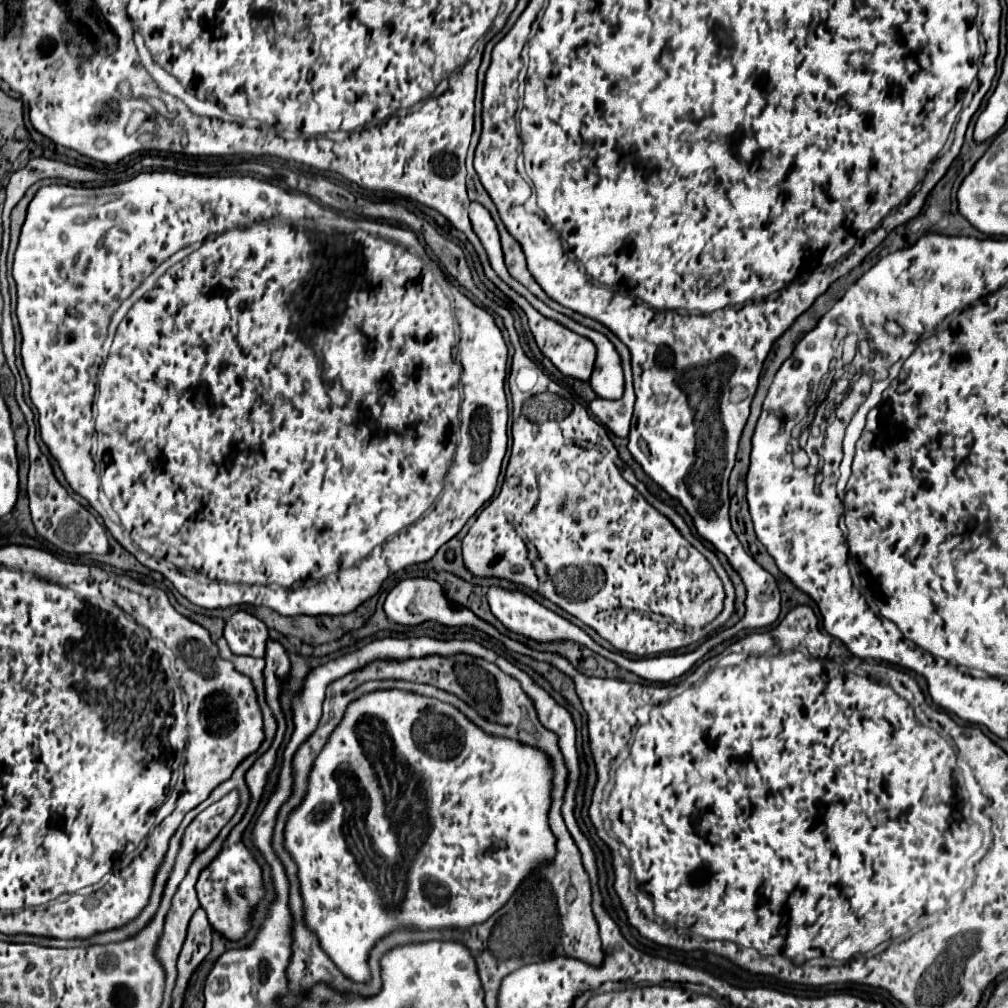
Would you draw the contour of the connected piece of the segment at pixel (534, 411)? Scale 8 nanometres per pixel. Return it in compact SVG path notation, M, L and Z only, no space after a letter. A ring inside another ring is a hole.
M359 200L359 204L361 204L361 212L367 218L375 218L375 220L381 218L387 222L401 224L413 232L421 232L435 256L441 258L441 264L445 266L447 274L455 278L463 288L467 288L473 296L477 296L485 308L495 310L503 318L503 324L509 330L509 338L515 348L515 354L511 360L511 374L509 374L509 388L511 388L511 398L513 398L513 426L511 426L513 450L511 450L509 466L505 472L505 482L501 486L500 493L489 504L485 504L475 524L463 538L465 566L477 576L507 578L515 584L523 584L535 592L541 592L545 598L561 606L565 612L573 614L575 618L581 618L581 622L591 626L611 646L615 646L621 652L635 654L635 656L655 656L661 652L675 652L693 642L699 642L701 640L701 636L697 636L699 630L710 635L720 629L735 610L733 608L735 588L725 570L719 572L723 582L713 570L717 564L721 564L717 554L711 552L700 538L693 535L689 526L685 524L685 520L675 512L674 508L657 500L645 486L640 489L641 481L636 478L630 467L623 468L621 476L613 458L607 454L603 456L603 450L607 448L599 442L611 442L607 430L601 430L601 424L595 424L595 420L571 396L567 388L549 380L525 356L523 348L519 346L519 335L513 328L513 316L510 310L504 305L489 300L473 284L471 270L465 262L463 250L437 231L428 234L431 226L427 225L423 219L417 218L415 214L411 214L403 206L397 206L391 202L365 202L365 200ZM521 368L531 368L539 376L537 386L533 386L527 392L519 390L515 384L515 376ZM640 490L647 500L639 494ZM655 616L659 616L665 622L655 622Z

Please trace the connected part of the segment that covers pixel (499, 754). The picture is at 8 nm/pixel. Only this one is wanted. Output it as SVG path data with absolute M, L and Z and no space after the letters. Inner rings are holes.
M391 688L391 690L375 690L359 696L345 708L341 722L329 734L323 750L315 756L307 780L307 794L303 796L301 804L287 816L285 822L283 844L299 868L297 876L301 884L305 926L311 932L317 932L321 950L333 960L333 964L341 970L345 978L349 978L355 984L367 984L371 980L369 952L387 934L401 930L403 926L425 932L425 930L447 930L447 928L467 930L471 926L483 924L513 896L513 892L521 886L525 878L529 878L537 868L553 862L553 856L557 854L557 838L549 828L551 790L553 790L553 762L549 754L541 748L523 744L515 738L499 738L487 734L483 728L473 724L454 706L415 692ZM377 736L389 736L389 744L397 740L397 772L377 772L377 792L361 792L361 788L353 788L353 784L345 784L345 780L349 780L349 776L357 776L357 768L361 768L361 748L365 748L365 752L373 752L373 744L377 744L377 748L385 748L385 744L381 744Z

